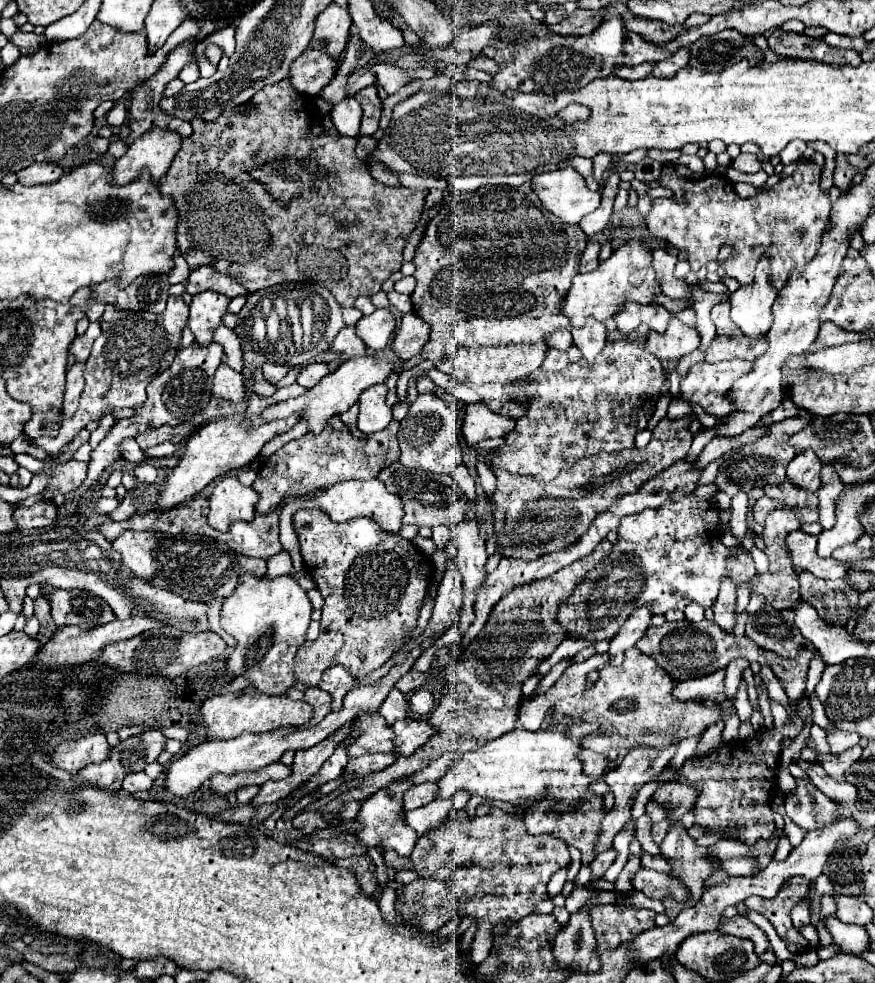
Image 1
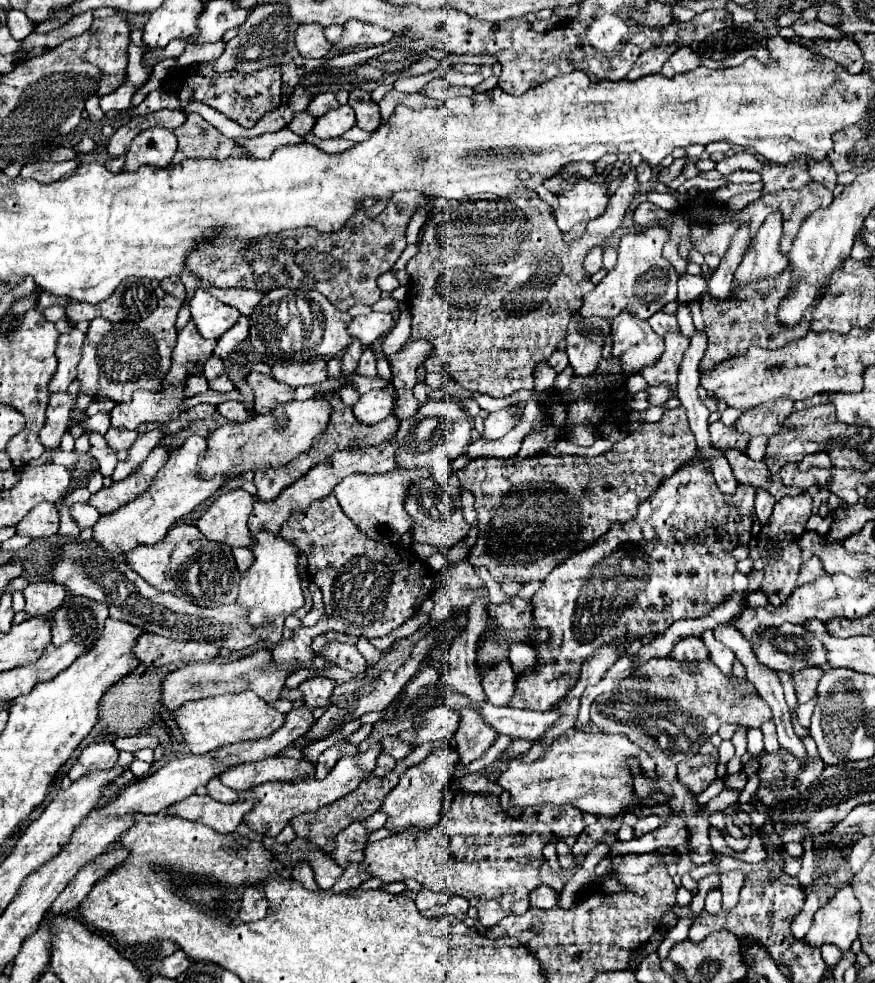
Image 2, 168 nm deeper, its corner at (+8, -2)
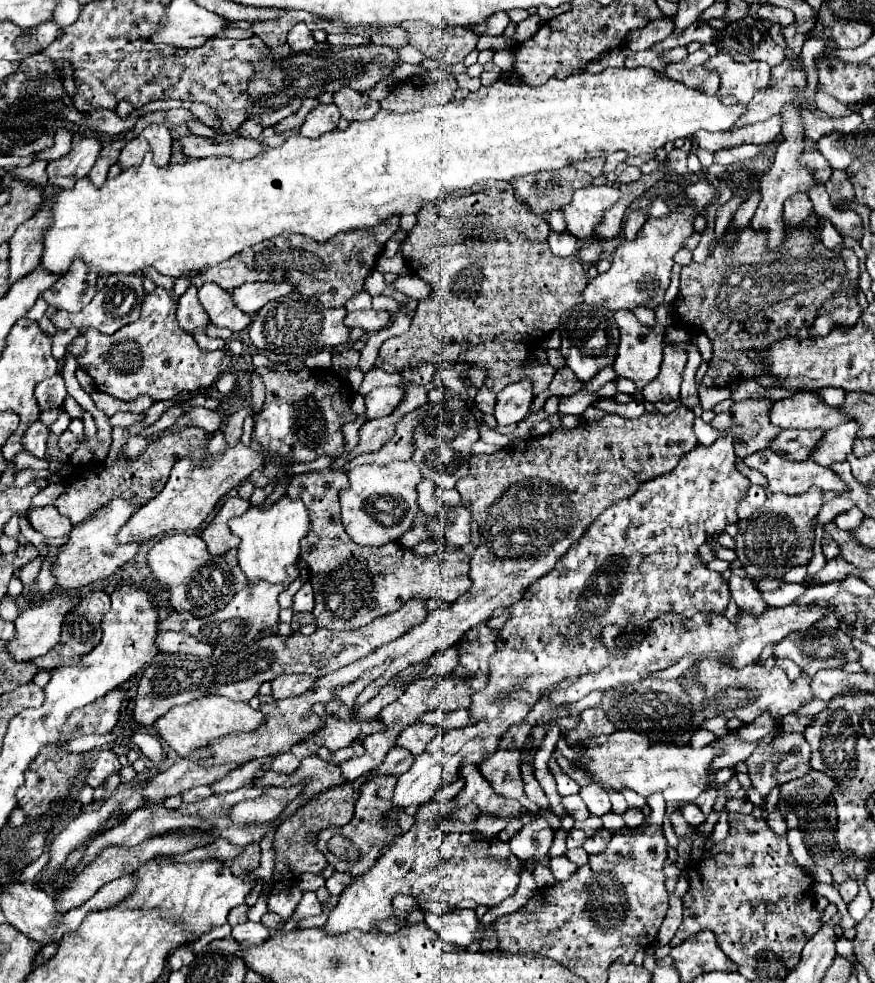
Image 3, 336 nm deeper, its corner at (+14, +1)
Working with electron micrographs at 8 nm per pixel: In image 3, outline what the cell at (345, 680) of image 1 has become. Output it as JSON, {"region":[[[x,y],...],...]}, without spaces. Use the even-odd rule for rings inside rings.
{"region":[[[280,675],[272,681],[272,695],[274,699],[286,699],[286,697],[296,697],[306,693],[308,689],[314,687],[312,677],[308,675]]]}

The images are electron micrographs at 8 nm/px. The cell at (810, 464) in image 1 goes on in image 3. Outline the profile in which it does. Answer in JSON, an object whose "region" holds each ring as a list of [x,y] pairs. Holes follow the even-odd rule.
{"region":[[[844,421],[842,425],[826,431],[818,447],[812,449],[810,457],[822,467],[846,461],[846,455],[852,451],[852,443],[856,439],[856,431],[858,431],[856,421]]]}

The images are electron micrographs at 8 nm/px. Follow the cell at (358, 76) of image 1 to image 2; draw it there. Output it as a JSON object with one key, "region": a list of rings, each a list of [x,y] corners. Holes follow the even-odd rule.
{"region":[[[320,94],[320,96],[316,96],[316,98],[308,104],[306,112],[312,114],[314,118],[320,118],[320,116],[324,116],[328,110],[332,110],[332,108],[338,108],[336,96],[334,96],[334,94]]]}

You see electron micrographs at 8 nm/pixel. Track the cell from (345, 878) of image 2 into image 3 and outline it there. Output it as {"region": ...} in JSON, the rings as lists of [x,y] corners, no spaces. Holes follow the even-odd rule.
{"region":[[[334,872],[326,880],[325,886],[331,895],[340,895],[342,891],[351,883],[352,877],[348,873]]]}

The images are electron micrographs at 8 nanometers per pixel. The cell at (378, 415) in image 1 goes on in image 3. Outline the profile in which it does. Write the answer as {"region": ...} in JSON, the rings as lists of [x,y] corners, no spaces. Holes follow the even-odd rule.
{"region":[[[378,387],[372,389],[368,395],[364,395],[366,401],[366,417],[368,419],[378,419],[390,415],[396,405],[402,401],[404,391],[402,387]]]}

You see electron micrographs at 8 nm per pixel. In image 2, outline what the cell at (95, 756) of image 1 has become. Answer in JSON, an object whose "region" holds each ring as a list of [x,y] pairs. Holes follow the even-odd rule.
{"region":[[[100,742],[100,744],[90,744],[82,756],[78,758],[78,762],[70,768],[68,776],[70,780],[80,780],[82,776],[90,774],[92,768],[94,770],[110,770],[114,768],[118,762],[118,750],[110,744],[110,742]]]}

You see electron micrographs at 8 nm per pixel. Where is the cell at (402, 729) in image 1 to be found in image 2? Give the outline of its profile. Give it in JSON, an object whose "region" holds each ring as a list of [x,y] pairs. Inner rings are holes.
{"region":[[[438,704],[424,714],[414,718],[412,728],[398,734],[400,740],[408,744],[424,744],[424,742],[452,742],[456,728],[460,722],[460,714],[448,710],[448,706]]]}

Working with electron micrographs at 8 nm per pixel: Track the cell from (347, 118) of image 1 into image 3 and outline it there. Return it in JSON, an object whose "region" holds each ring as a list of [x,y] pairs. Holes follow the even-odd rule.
{"region":[[[334,103],[318,105],[316,109],[312,109],[308,113],[304,125],[300,127],[300,135],[310,137],[310,139],[318,139],[326,131],[334,131],[338,127],[338,121],[340,121],[340,111]]]}

